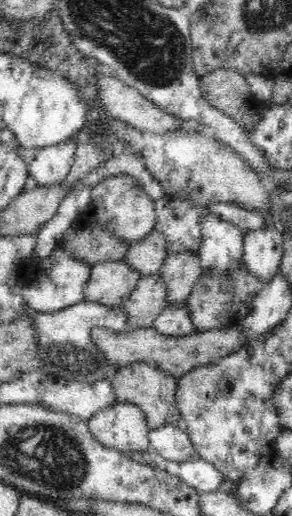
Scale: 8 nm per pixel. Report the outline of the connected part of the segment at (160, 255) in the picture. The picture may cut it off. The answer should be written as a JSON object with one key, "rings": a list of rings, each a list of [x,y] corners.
{"rings":[[[152,229],[142,240],[129,244],[125,261],[141,275],[148,276],[160,272],[167,254],[164,233]]]}

